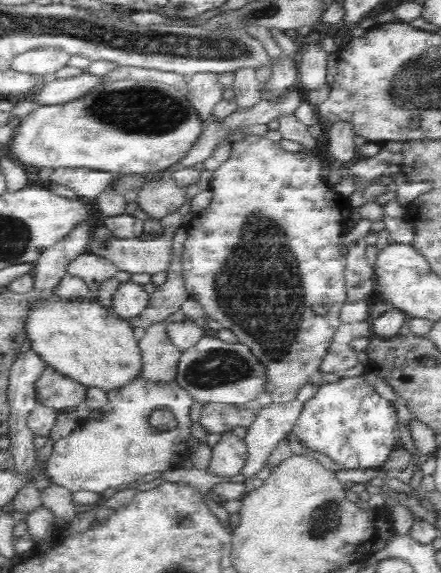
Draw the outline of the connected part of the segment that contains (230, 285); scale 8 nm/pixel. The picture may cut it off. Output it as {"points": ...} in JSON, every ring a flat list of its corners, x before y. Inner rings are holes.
{"points":[[246,134,243,141,236,141,232,144,232,154,220,169,213,172,211,180,212,202,208,208,201,210,192,220,192,224,186,227,188,236,183,246,181,263,183,268,183,279,185,289,195,298,204,309,205,315,210,316,222,324,222,328,228,328,238,338,238,343,242,343,250,349,252,354,259,358,267,367,266,393,270,395,272,404,286,404,290,400,295,400,299,389,310,382,310,378,316,375,321,368,321,362,328,353,328,346,333,342,332,336,336,334,339,321,339,312,344,303,347,302,345,266,346,257,340,253,342,236,347,226,351,223,353,207,347,203,340,193,334,191,322,179,322,162,312,152,301,151,290,153,282,149,279,142,271,141,266,137,257,137],[327,304,330,310,324,314,316,314,314,306]]}

